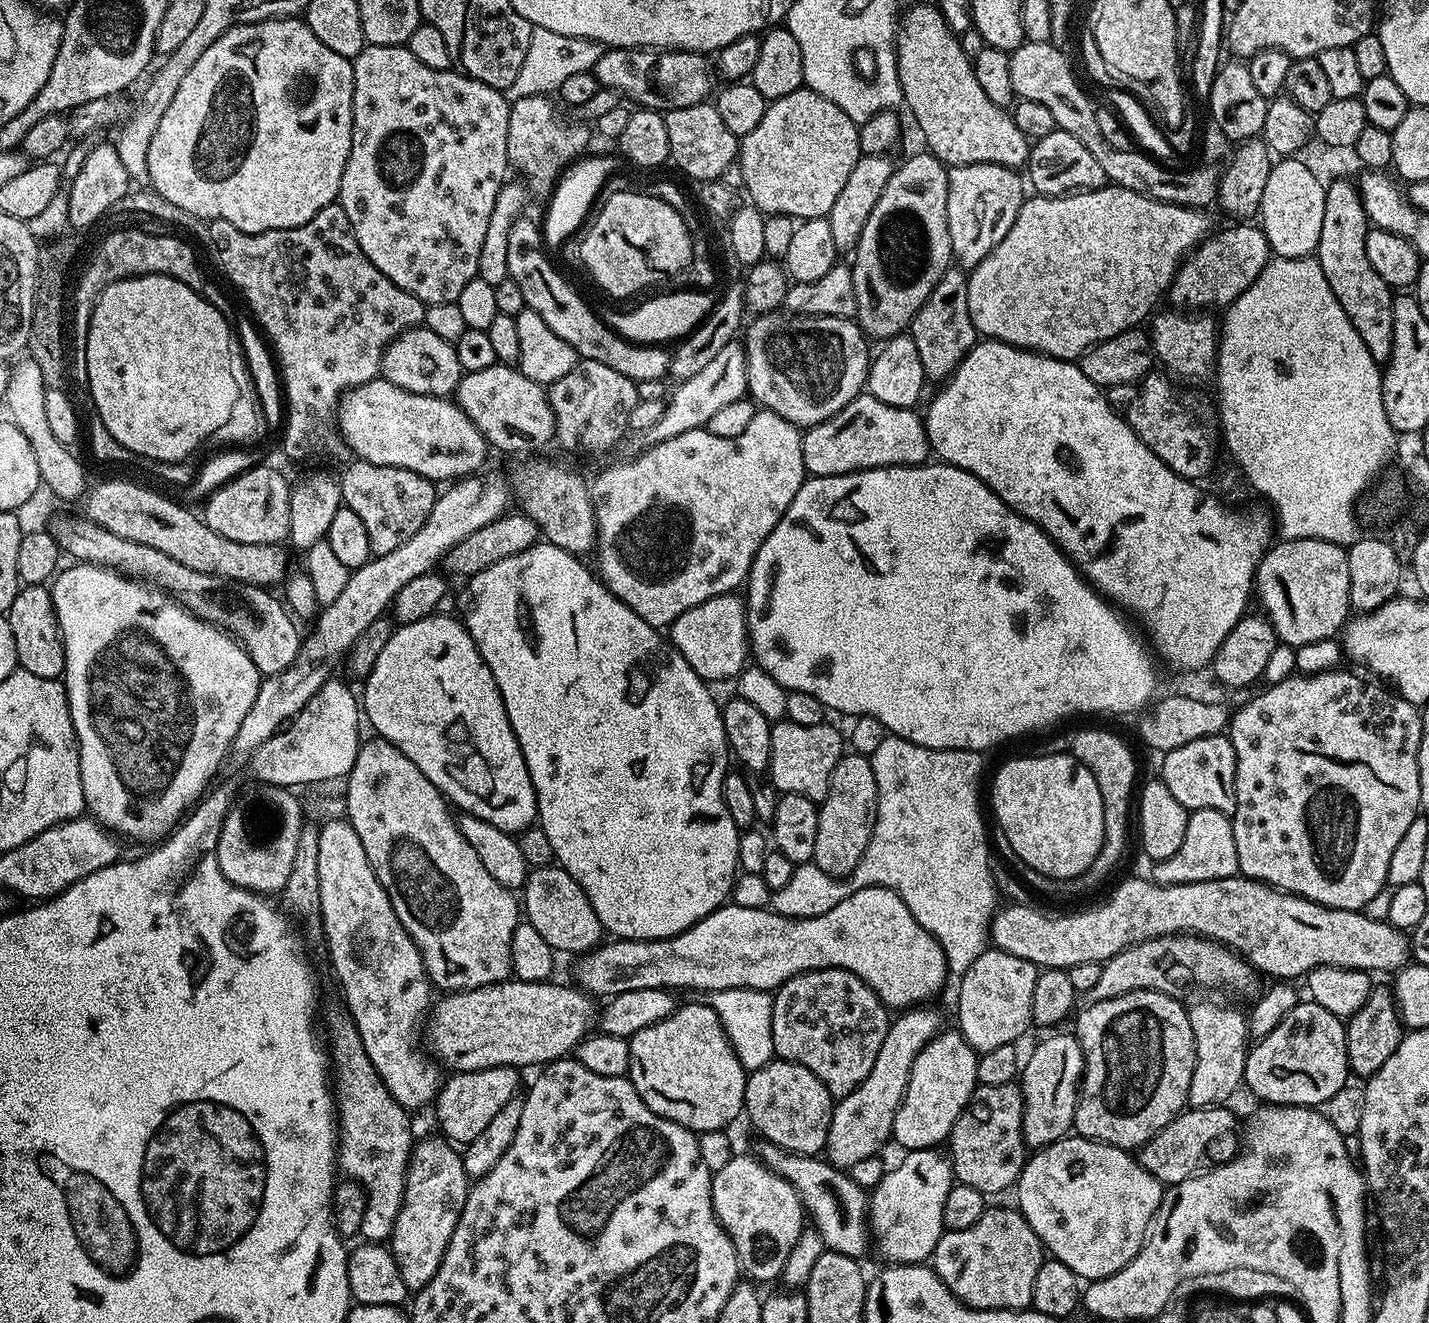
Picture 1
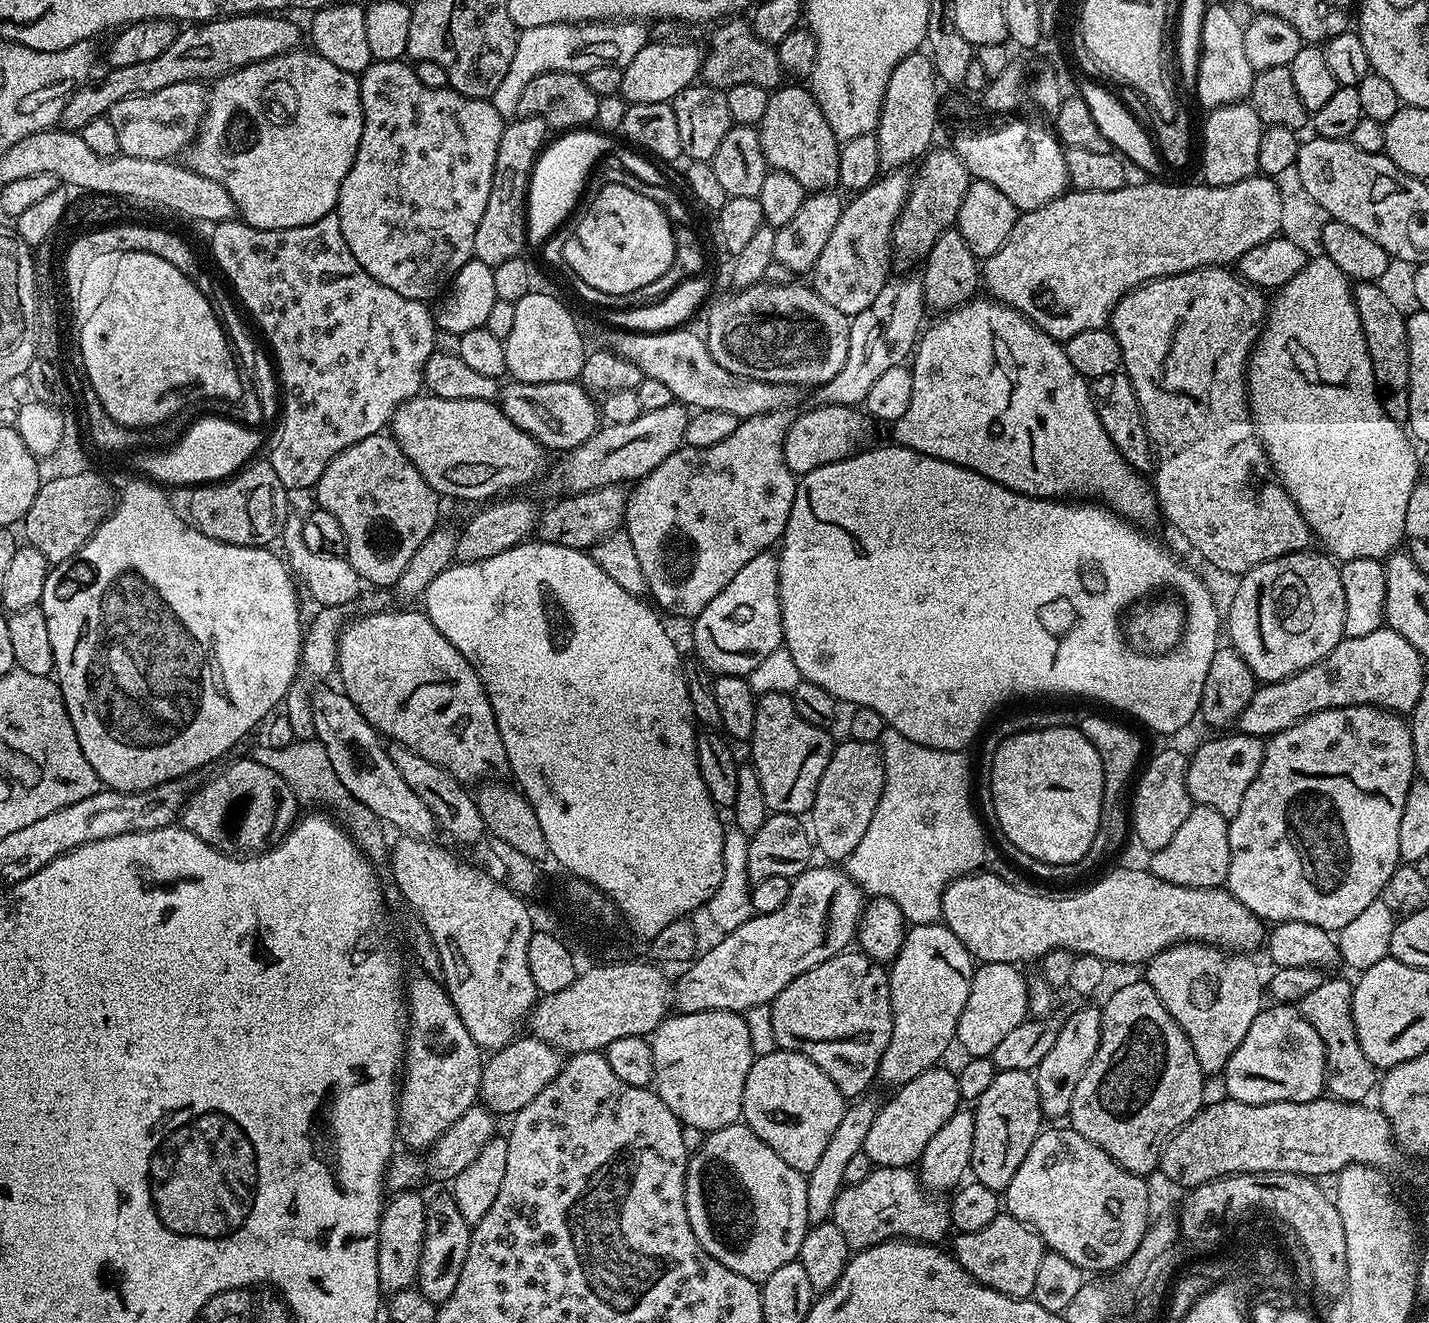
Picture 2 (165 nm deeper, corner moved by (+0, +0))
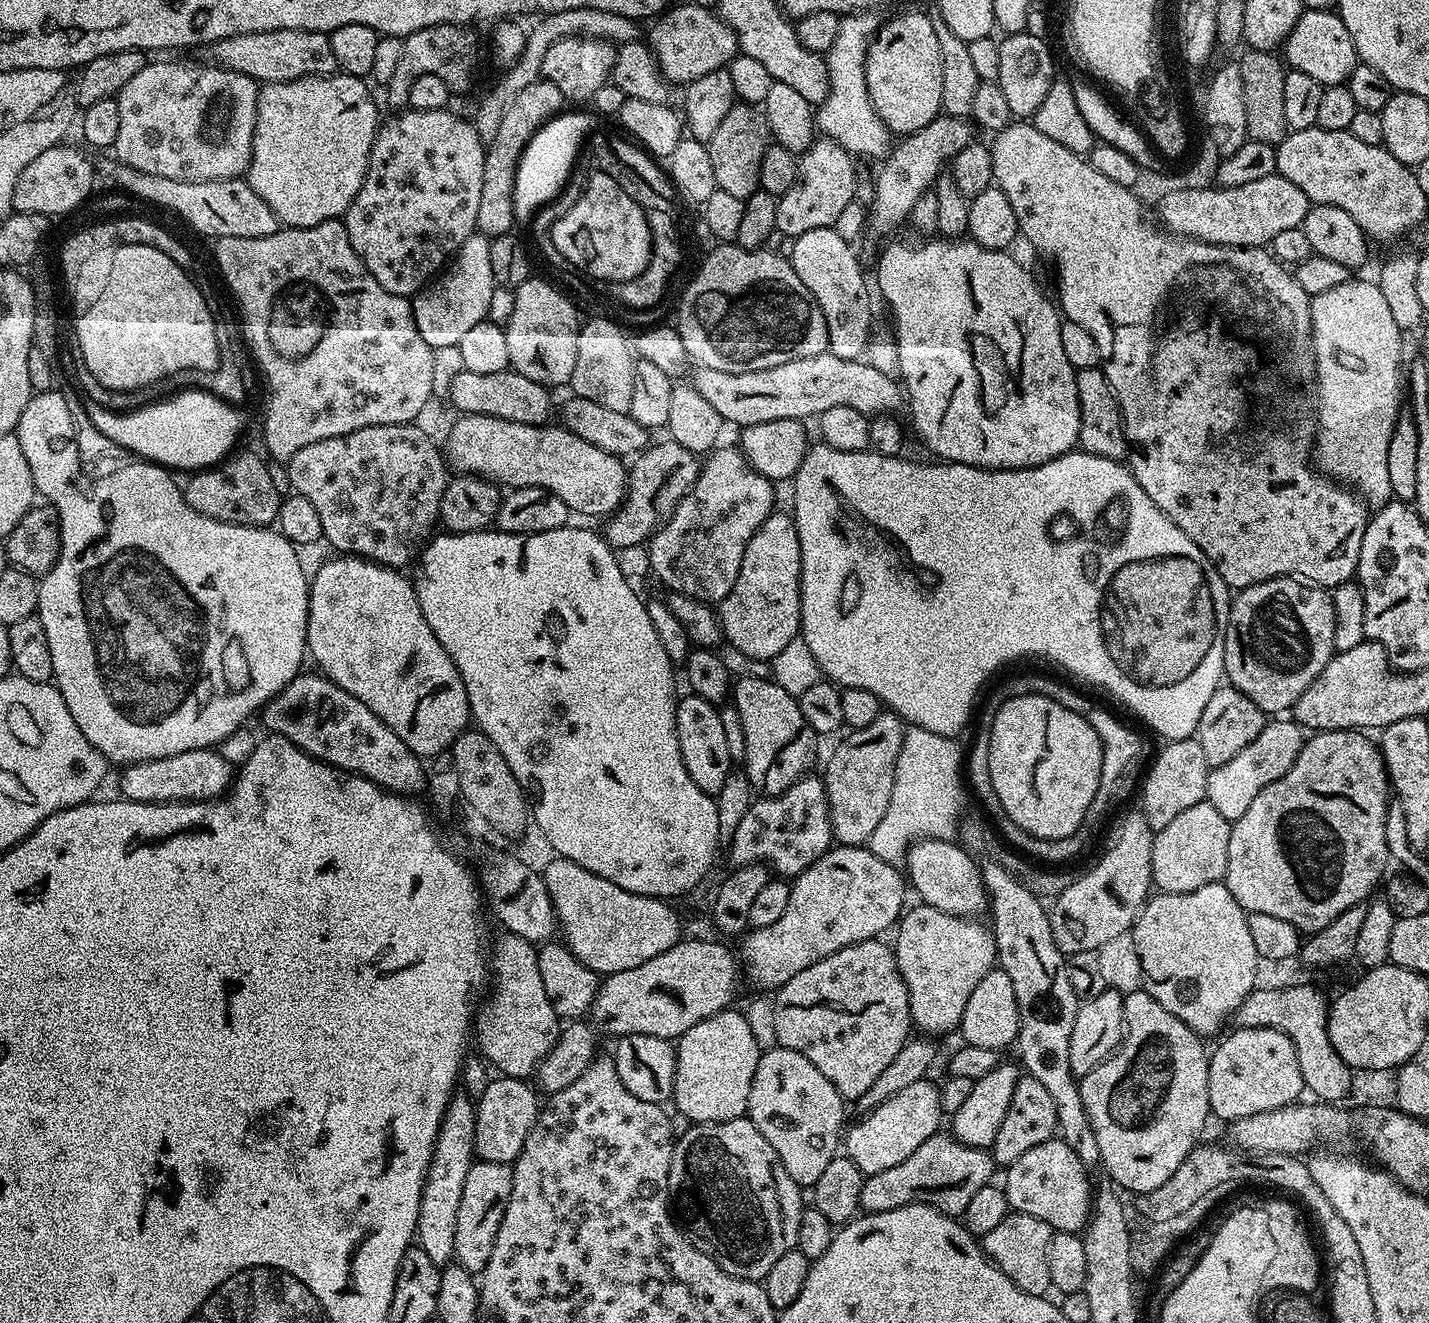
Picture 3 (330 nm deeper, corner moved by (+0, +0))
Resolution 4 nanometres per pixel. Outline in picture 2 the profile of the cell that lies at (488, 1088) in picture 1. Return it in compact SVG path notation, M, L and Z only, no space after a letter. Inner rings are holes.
M531 1034L525 1036L525 1040L517 1038L507 1047L493 1051L489 1055L492 1057L489 1060L487 1057L482 1064L479 1099L483 1107L501 1117L511 1117L520 1112L522 1106L534 1102L534 1098L538 1098L538 1094L542 1094L542 1090L546 1090L546 1086L554 1082L562 1067L562 1056L557 1049Z

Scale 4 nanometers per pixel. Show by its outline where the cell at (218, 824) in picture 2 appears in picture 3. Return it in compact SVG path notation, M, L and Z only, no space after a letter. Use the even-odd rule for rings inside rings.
M216 748L186 750L166 758L129 764L120 776L119 795L126 800L147 804L172 804L176 800L207 800L227 793L234 779L234 764Z

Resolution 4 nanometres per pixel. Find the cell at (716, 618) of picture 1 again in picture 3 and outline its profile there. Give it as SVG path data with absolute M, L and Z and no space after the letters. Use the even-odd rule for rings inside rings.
M773 511L746 546L742 566L730 594L718 605L724 640L752 660L771 662L800 632L802 550L796 522L787 511Z

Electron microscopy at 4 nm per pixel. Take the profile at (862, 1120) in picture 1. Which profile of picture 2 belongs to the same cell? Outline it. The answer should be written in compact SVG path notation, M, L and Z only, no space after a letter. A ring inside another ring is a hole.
M943 923L918 924L907 929L904 944L891 961L888 972L888 989L892 1003L892 1033L890 1042L880 1059L879 1079L891 1086L908 1084L918 1074L937 1067L948 1047L953 1047L956 1039L958 1018L962 1018L962 1006L972 985L969 973L973 971L974 958L964 949L962 942Z

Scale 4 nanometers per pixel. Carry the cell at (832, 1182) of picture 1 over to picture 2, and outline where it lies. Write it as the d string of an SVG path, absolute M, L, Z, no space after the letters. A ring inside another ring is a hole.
M873 1167L871 1171L857 1184L849 1183L841 1190L832 1207L831 1223L842 1230L842 1238L846 1238L849 1249L872 1248L886 1240L911 1240L917 1244L939 1245L939 1240L950 1232L948 1209L943 1203L935 1204L924 1197L926 1192L917 1173L911 1167Z

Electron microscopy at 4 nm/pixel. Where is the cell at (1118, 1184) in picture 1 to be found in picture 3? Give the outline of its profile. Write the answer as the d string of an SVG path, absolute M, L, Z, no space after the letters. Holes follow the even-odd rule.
M1053 1138L1026 1150L1018 1162L1007 1165L1005 1172L1002 1187L1011 1211L1030 1214L1057 1232L1083 1233L1092 1215L1094 1187L1088 1181L1089 1169L1064 1140Z

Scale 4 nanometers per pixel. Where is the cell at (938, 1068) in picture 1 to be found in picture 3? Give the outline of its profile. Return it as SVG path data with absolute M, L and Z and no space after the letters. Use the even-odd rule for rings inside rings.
M925 1078L910 1082L906 1090L898 1090L894 1098L886 1098L882 1106L861 1115L860 1121L853 1128L851 1125L847 1129L842 1140L846 1155L865 1176L873 1176L882 1170L890 1170L890 1166L898 1166L898 1162L910 1158L910 1154L914 1154L914 1150L918 1150L918 1146L922 1146L926 1138L941 1131L940 1089L930 1081L931 1079Z

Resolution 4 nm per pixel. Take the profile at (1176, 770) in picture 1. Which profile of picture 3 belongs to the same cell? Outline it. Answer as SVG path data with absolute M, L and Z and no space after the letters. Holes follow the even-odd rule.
M1272 718L1265 723L1262 734L1246 746L1246 750L1238 750L1230 762L1222 762L1222 766L1211 769L1206 782L1206 802L1222 814L1222 818L1234 821L1246 814L1250 802L1270 786L1270 782L1278 782L1294 766L1294 758L1302 750L1306 739L1305 729L1292 718ZM1288 719L1288 720L1284 720Z

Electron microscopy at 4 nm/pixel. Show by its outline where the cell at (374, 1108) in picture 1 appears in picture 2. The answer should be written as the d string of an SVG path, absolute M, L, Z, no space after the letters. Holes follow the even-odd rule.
M416 1190L397 1192L391 1197L392 1201L387 1201L386 1207L380 1213L380 1225L378 1226L378 1278L380 1279L381 1293L399 1294L406 1289L413 1287L418 1274L418 1262L422 1252L422 1242L424 1241L424 1210L426 1207L425 1197L420 1197L421 1193Z

